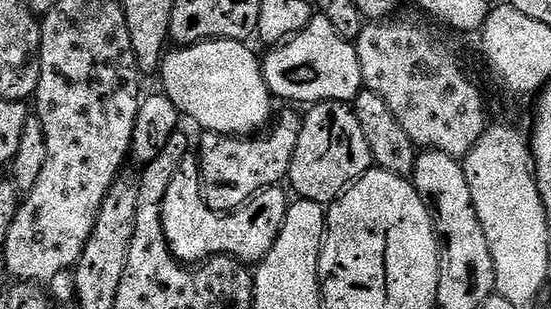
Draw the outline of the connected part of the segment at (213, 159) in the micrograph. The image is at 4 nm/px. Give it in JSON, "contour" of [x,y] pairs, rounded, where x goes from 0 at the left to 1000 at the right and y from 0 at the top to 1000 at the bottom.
{"contour":[[[514,385],[503,398],[490,414],[492,437],[477,430],[468,443],[396,437],[392,424],[363,434],[361,489],[358,485],[361,573],[368,644],[381,683],[430,683],[472,618],[508,602],[526,570],[532,482],[539,482],[544,388]]]}

